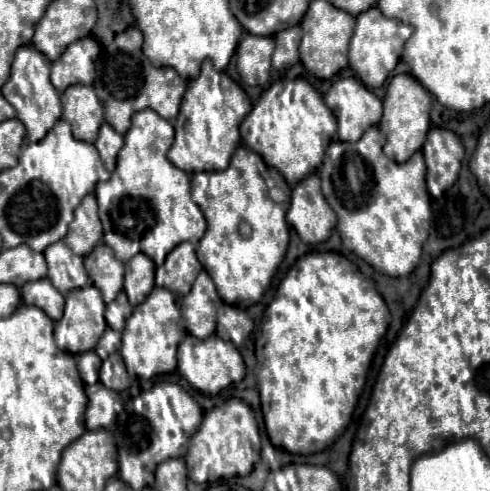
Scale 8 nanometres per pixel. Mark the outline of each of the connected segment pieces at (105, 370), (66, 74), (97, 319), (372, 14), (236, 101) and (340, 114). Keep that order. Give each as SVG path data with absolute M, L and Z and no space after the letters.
M113 353L111 357L102 361L99 380L107 388L115 389L115 391L123 391L131 385L132 380L119 353Z
M85 37L83 41L69 45L63 57L59 57L59 61L55 61L51 69L51 83L55 85L55 89L63 93L63 89L75 83L91 85L95 79L95 59L99 51L101 47L93 37Z
M85 285L67 295L65 315L55 323L55 341L59 349L77 355L93 351L105 329L105 303L101 293L93 285Z
M371 7L367 13L361 13L357 17L357 25L355 25L355 33L349 45L349 65L351 69L359 75L359 79L367 85L367 87L381 87L385 83L385 79L389 77L389 73L395 69L395 65L399 63L401 51L405 41L411 35L411 27L403 25L399 19L389 19L383 13L379 13L377 7Z
M209 59L203 61L201 65L201 75L189 83L181 111L177 121L174 121L175 137L173 147L169 149L169 161L187 171L187 173L197 173L197 171L221 171L229 165L229 159L233 151L239 147L239 125L245 119L245 115L251 111L251 101L247 93L229 79L229 89L225 89L223 81L227 77L219 75L215 71L213 63Z
M337 79L325 95L327 107L339 121L339 139L357 141L383 115L381 99L375 97L359 79Z

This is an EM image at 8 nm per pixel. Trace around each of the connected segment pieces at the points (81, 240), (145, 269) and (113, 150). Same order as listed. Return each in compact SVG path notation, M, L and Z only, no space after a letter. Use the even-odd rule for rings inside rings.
M87 195L75 209L75 217L63 241L73 253L85 257L101 239L103 239L103 227L97 215L97 199L95 195Z
M139 253L125 263L125 291L133 307L143 303L145 297L151 293L153 279L155 279L155 263L147 255Z
M103 123L99 129L99 139L95 141L95 147L99 151L99 157L105 165L105 169L111 173L117 163L117 153L123 147L123 135L115 133L115 129L111 129L111 125Z

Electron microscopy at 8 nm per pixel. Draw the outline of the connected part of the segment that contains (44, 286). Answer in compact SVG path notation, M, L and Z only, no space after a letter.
M37 279L37 281L29 281L27 285L21 287L21 295L23 301L27 305L35 305L39 309L43 309L51 319L59 319L63 315L63 305L65 299L63 295L51 285L49 279Z

